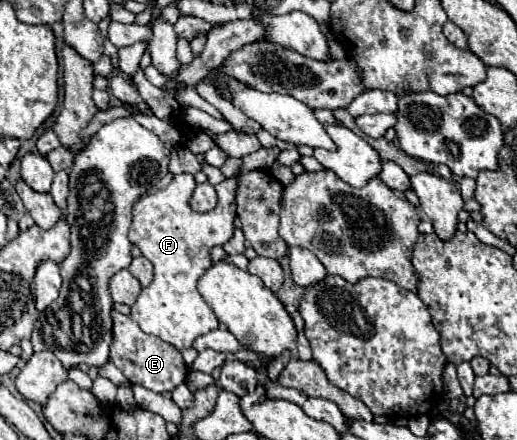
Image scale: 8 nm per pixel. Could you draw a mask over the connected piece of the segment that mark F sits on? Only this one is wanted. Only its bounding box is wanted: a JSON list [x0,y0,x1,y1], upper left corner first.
[129,173,237,349]

